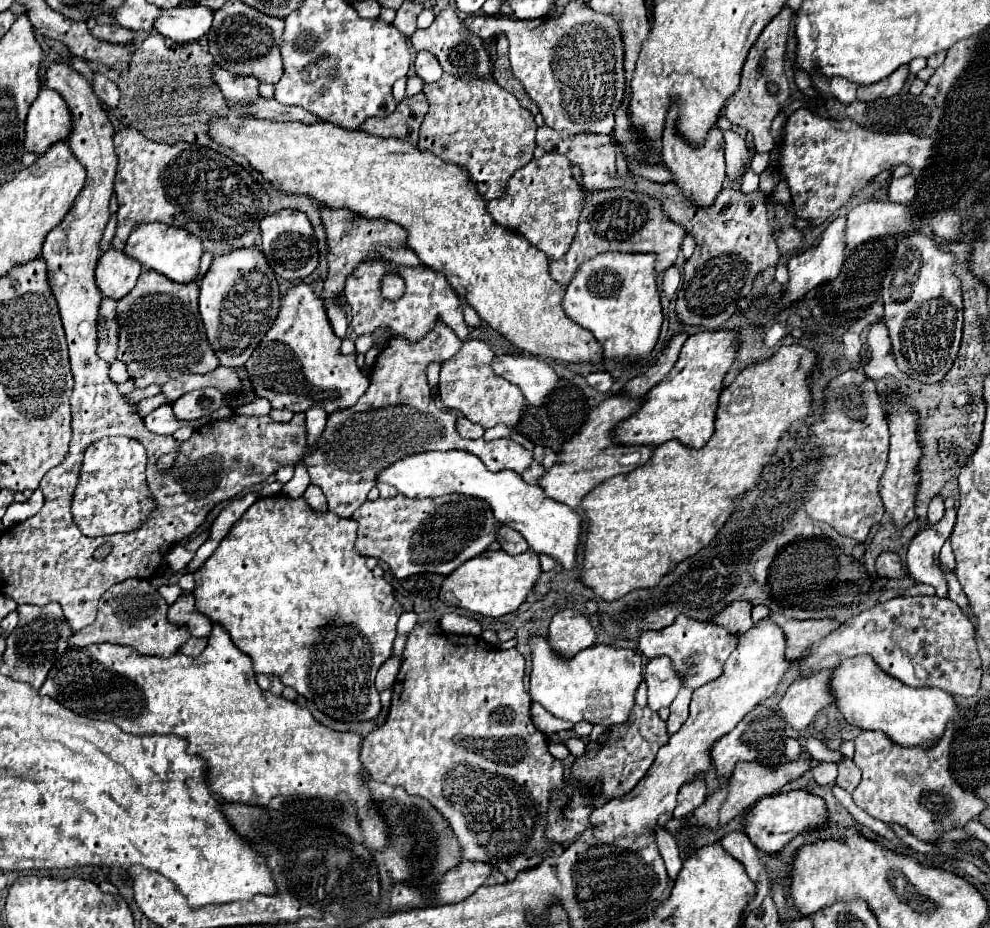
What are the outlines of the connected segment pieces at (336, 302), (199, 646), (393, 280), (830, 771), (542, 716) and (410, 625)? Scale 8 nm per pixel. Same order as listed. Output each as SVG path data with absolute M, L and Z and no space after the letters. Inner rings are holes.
M331 297L331 299L325 301L325 307L327 307L327 317L331 321L331 327L333 327L335 335L343 339L347 335L349 323L347 323L345 309L341 309L341 299L339 297Z
M191 637L189 643L185 643L185 647L181 647L181 653L187 655L187 657L199 657L203 653L205 645L207 645L207 639L205 637L201 637L201 639Z
M385 273L385 277L381 279L381 293L383 293L383 299L387 299L387 301L401 299L405 293L403 277L397 273Z
M819 763L813 767L813 781L817 785L831 785L837 777L837 765L835 763Z
M533 703L533 705L531 705L531 719L533 719L535 727L537 727L543 735L547 735L547 737L551 737L553 733L559 733L559 731L563 731L563 729L571 729L571 727L573 727L573 723L553 717L553 715L551 715L549 711L545 711L545 707L541 707L539 703Z
M405 611L403 615L401 615L401 619L399 619L399 625L397 625L397 631L413 631L415 629L415 625L417 625L417 613L415 611Z

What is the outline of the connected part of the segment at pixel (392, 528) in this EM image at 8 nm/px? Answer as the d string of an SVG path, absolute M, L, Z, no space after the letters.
M451 493L441 499L409 499L403 495L391 497L391 499L375 499L375 501L365 501L357 513L353 515L359 523L357 531L357 543L355 549L367 557L377 557L385 561L393 575L403 579L415 573L439 573L439 575L451 575L459 565L465 561L481 555L483 551L489 549L489 545L497 539L499 533L499 523L493 517L493 511L489 503L477 497L465 497L459 493Z

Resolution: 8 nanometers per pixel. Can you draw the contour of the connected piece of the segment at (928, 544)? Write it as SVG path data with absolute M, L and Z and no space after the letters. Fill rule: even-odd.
M949 509L949 511L945 511L945 517L937 525L931 525L925 531L921 531L919 535L915 535L909 545L907 557L905 557L911 579L915 583L927 583L927 585L935 587L935 593L939 597L947 597L947 583L937 567L937 557L939 557L939 551L941 551L945 539L953 531L955 515L957 515L957 511Z

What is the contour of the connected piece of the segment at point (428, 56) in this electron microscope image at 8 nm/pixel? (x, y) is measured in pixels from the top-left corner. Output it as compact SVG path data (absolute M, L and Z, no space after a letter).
M419 51L415 57L415 71L425 83L433 83L441 79L443 69L431 51Z

